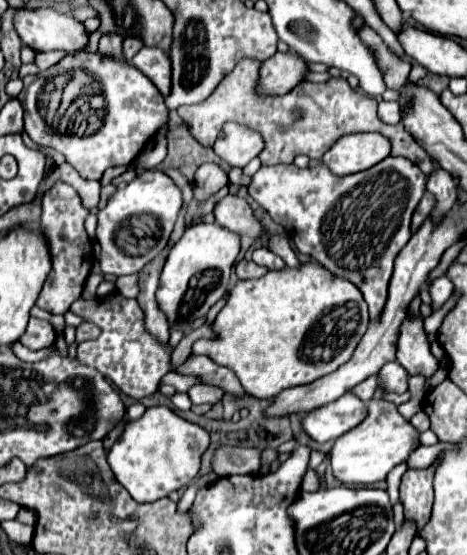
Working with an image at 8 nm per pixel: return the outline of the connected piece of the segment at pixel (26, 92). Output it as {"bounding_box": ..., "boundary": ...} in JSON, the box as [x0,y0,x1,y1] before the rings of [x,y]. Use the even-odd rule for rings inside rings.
{"bounding_box":[18,53,168,181],"boundary":[[[102,53],[68,55],[58,65],[50,67],[48,71],[44,71],[40,75],[26,75],[22,81],[24,81],[24,89],[20,91],[18,101],[24,107],[26,133],[30,135],[30,139],[36,145],[46,145],[46,147],[52,147],[58,153],[62,153],[66,157],[66,163],[72,165],[84,179],[100,181],[108,167],[132,163],[138,157],[138,153],[142,151],[144,143],[148,143],[154,137],[154,133],[158,131],[158,127],[168,121],[168,109],[164,105],[164,97],[156,91],[154,83],[128,61],[120,61],[116,57],[108,57]],[[77,68],[86,69],[96,77],[106,102],[106,111],[108,111],[102,129],[98,129],[94,135],[88,135],[88,137],[58,133],[58,129],[50,127],[38,111],[38,91],[42,91],[46,81],[54,79],[54,75],[60,75],[62,71]]]}

